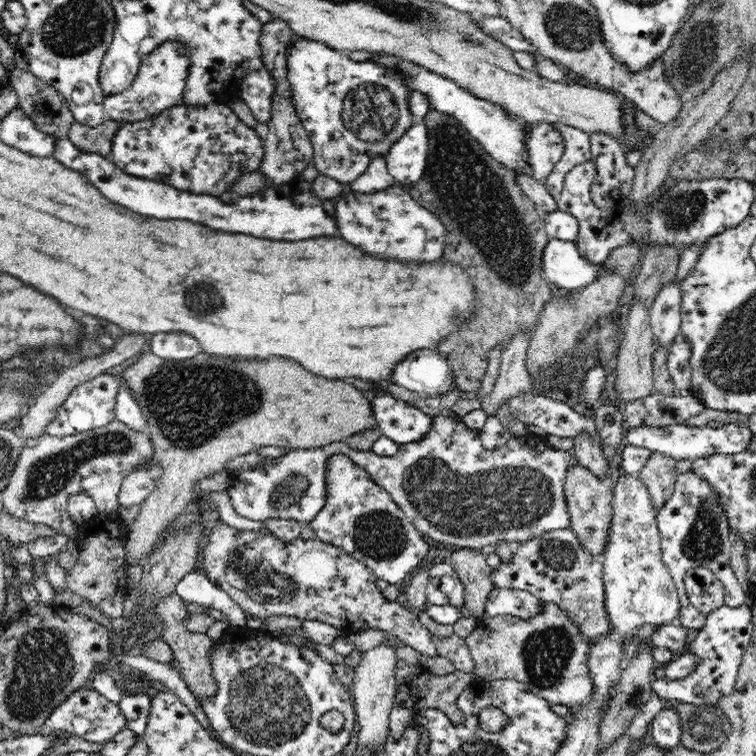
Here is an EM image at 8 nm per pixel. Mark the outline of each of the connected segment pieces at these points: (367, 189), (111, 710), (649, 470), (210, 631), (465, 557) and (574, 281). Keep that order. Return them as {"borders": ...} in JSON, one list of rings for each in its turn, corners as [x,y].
{"borders":[[[[378,154],[370,160],[366,172],[347,186],[354,194],[370,194],[394,186],[395,178],[387,171],[385,156]]],[[[82,688],[72,692],[56,710],[50,713],[44,727],[47,730],[57,729],[82,737],[89,742],[104,743],[112,740],[126,726],[126,719],[117,704],[100,695],[94,688]]],[[[651,452],[648,462],[638,472],[638,479],[644,483],[644,487],[648,489],[650,497],[652,497],[652,505],[658,510],[671,496],[675,489],[675,482],[679,475],[676,471],[676,463],[678,460],[666,456],[659,452]]],[[[176,592],[163,596],[158,600],[154,610],[151,614],[158,613],[162,623],[161,639],[167,642],[173,650],[174,659],[180,665],[179,674],[186,683],[189,690],[196,696],[196,698],[213,697],[217,691],[217,684],[212,676],[212,665],[210,664],[210,653],[213,649],[217,638],[223,635],[223,632],[228,628],[228,623],[211,620],[204,634],[192,633],[182,623],[182,619],[188,613],[188,606],[181,596]]],[[[460,548],[451,554],[451,565],[462,585],[464,585],[464,608],[467,616],[474,616],[476,620],[482,620],[485,611],[486,601],[490,591],[494,589],[493,582],[490,580],[491,569],[486,562],[484,550],[470,548]]],[[[550,239],[544,247],[542,273],[548,282],[571,292],[594,284],[610,265],[592,265],[578,253],[575,241]]]]}

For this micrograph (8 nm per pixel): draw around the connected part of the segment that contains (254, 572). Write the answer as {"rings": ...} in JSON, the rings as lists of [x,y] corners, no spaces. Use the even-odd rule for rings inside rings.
{"rings":[[[214,522],[199,560],[202,562],[200,570],[226,591],[236,606],[254,618],[296,616],[330,624],[345,634],[364,629],[387,631],[426,658],[442,656],[452,661],[456,669],[473,676],[474,661],[464,638],[454,633],[446,638],[434,636],[411,610],[383,597],[376,584],[377,576],[343,548],[318,538],[298,538],[286,543],[266,527],[242,531]]]}

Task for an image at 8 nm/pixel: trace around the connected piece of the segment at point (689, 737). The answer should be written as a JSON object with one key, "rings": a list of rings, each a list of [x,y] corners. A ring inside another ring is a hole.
{"rings":[[[677,704],[681,746],[692,752],[712,753],[726,741],[730,723],[718,704]]]}

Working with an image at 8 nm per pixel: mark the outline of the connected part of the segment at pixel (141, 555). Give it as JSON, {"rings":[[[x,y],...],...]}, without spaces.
{"rings":[[[145,350],[135,363],[119,377],[130,387],[147,422],[147,433],[154,445],[152,458],[163,470],[154,490],[141,502],[138,518],[126,529],[125,562],[142,565],[158,547],[167,527],[186,506],[198,500],[196,486],[200,480],[226,469],[226,464],[243,454],[254,453],[264,446],[287,449],[311,449],[347,439],[353,434],[377,427],[368,393],[358,391],[346,380],[328,380],[304,370],[298,362],[280,356],[266,360],[234,360],[200,351],[189,359],[174,360]]]}

